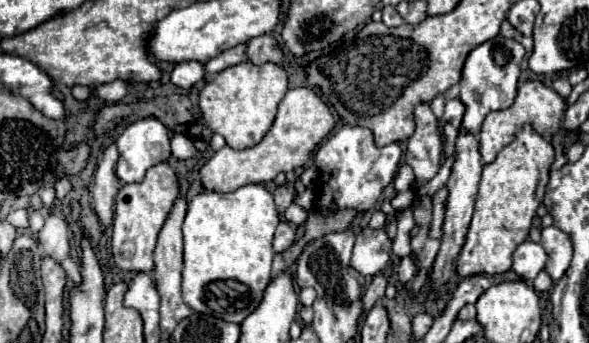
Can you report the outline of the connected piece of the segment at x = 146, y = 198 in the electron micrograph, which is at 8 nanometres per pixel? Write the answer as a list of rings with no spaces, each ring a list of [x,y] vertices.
[[[158,163],[146,171],[140,183],[126,183],[120,187],[114,201],[114,221],[112,221],[112,255],[120,269],[146,271],[154,269],[152,251],[156,247],[156,237],[170,213],[174,195],[178,195],[178,177],[168,163]]]

